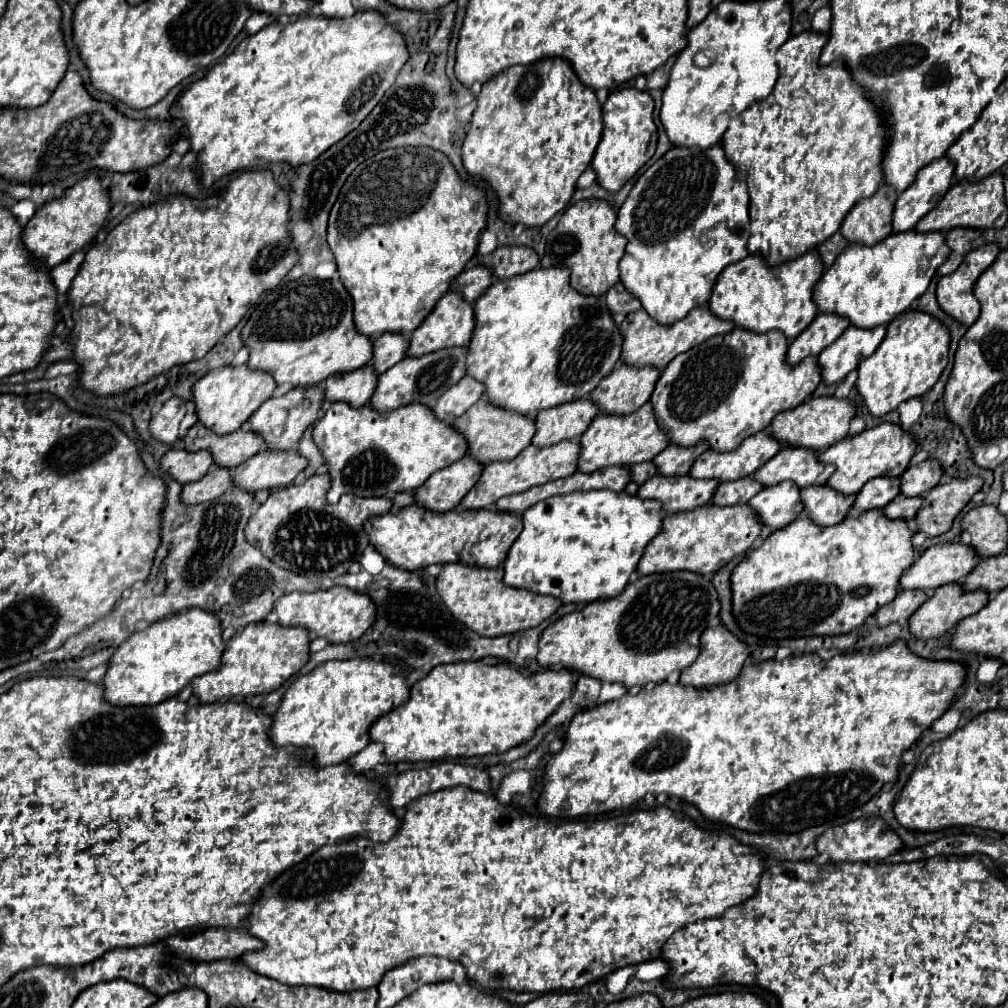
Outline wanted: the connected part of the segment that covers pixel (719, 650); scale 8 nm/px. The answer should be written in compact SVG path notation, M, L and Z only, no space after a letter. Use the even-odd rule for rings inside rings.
M723 625L709 627L701 637L701 653L697 661L681 673L681 681L683 685L691 685L691 687L709 687L715 683L733 681L749 657L751 657L749 647L739 637L735 637L727 627Z

